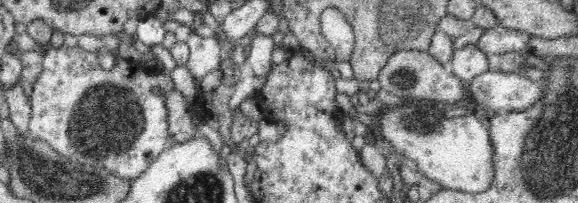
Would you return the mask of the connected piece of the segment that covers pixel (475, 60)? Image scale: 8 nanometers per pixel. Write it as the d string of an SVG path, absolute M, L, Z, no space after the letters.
M476 44L455 49L451 57L452 73L468 87L472 79L489 69L489 56L484 54Z

